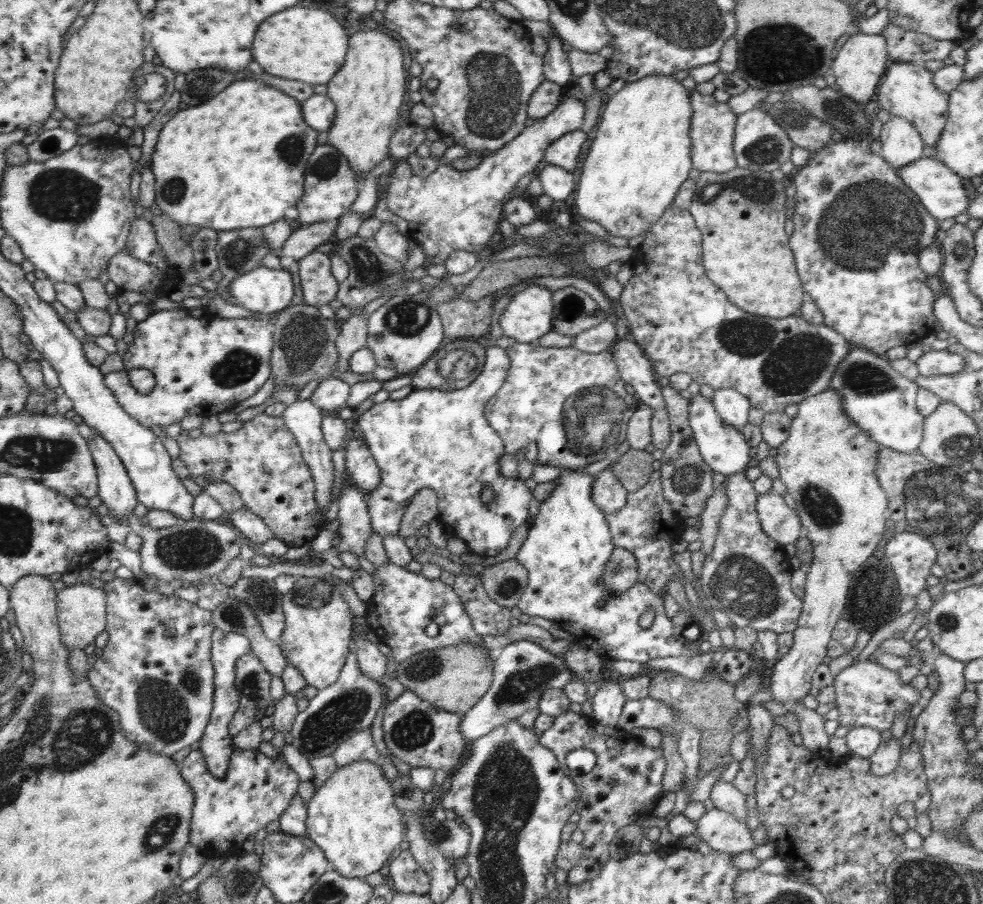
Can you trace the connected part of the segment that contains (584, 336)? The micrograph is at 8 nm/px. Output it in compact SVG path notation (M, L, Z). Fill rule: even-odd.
M607 319L594 326L594 328L588 328L588 330L580 332L580 334L576 334L572 347L587 353L610 350L612 344L619 339L616 333L618 330L614 325L610 319Z

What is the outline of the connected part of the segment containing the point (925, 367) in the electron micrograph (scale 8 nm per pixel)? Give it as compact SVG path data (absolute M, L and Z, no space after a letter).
M945 350L924 352L915 362L922 376L938 376L938 374L956 374L964 370L964 358Z

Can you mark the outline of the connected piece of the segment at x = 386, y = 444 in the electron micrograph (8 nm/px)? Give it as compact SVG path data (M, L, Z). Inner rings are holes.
M491 346L486 348L485 350L485 365L483 368L476 372L476 379L472 381L470 384L465 385L464 388L456 389L453 391L443 391L438 389L430 388L422 388L422 389L413 389L412 392L401 400L391 400L387 399L382 403L374 403L373 406L368 408L362 416L359 416L359 421L357 423L358 428L360 429L360 434L363 435L363 439L368 443L368 449L372 451L372 456L376 459L376 463L378 463L378 467L380 467L380 486L376 486L376 490L372 490L367 495L367 505L368 512L371 518L371 528L373 532L380 535L383 539L388 538L388 536L396 536L399 534L400 523L402 522L402 515L406 510L406 506L411 501L411 498L416 494L416 491L420 490L420 488L432 488L432 490L436 491L436 495L438 495L438 522L447 522L452 526L452 534L454 536L461 539L465 542L467 548L473 553L477 554L481 557L494 556L499 552L502 552L510 542L510 538L513 536L513 532L519 527L522 526L526 522L526 520L531 519L528 511L528 506L530 506L530 500L533 498L532 490L528 489L524 485L524 482L521 479L508 478L504 476L500 472L500 457L505 453L504 443L500 435L494 430L488 420L484 415L484 408L486 408L486 404L498 390L504 384L506 377L508 376L510 370L510 358L508 358L508 354L506 354L506 350L498 347ZM484 488L490 488L492 492L496 493L499 501L495 504L491 504L486 506L484 502L480 498L482 498L482 490Z

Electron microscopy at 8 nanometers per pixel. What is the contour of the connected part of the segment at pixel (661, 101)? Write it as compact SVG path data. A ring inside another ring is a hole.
M650 75L624 87L606 100L604 114L598 124L596 138L584 160L576 190L578 213L601 224L612 236L634 238L645 233L660 219L666 208L673 205L678 189L689 180L692 124L691 90L672 75Z

